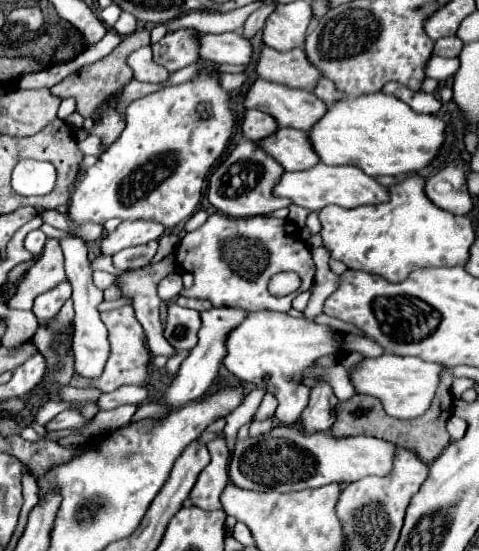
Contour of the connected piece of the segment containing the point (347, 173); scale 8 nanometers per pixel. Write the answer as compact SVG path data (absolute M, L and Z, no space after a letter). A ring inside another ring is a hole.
M319 162L311 170L285 172L283 178L277 182L273 194L291 198L291 202L307 210L321 210L323 206L329 204L337 204L343 208L357 208L363 204L379 204L387 200L387 188L377 184L371 176L363 174L363 170L355 166L327 166L323 162Z

